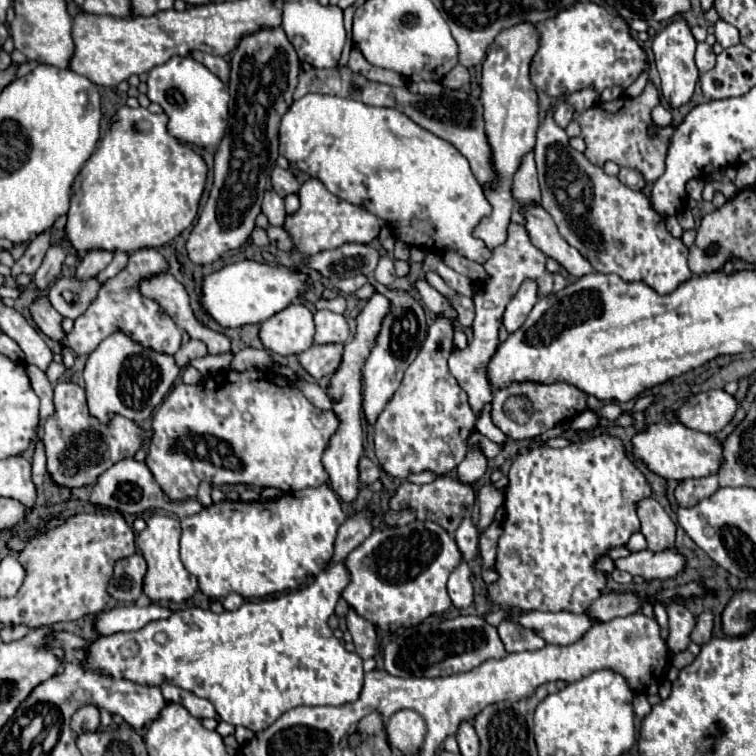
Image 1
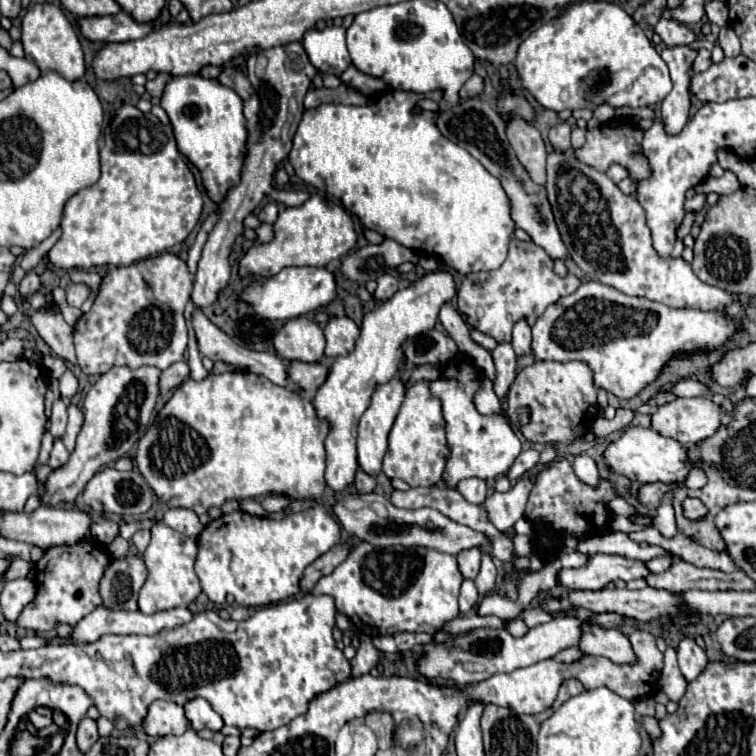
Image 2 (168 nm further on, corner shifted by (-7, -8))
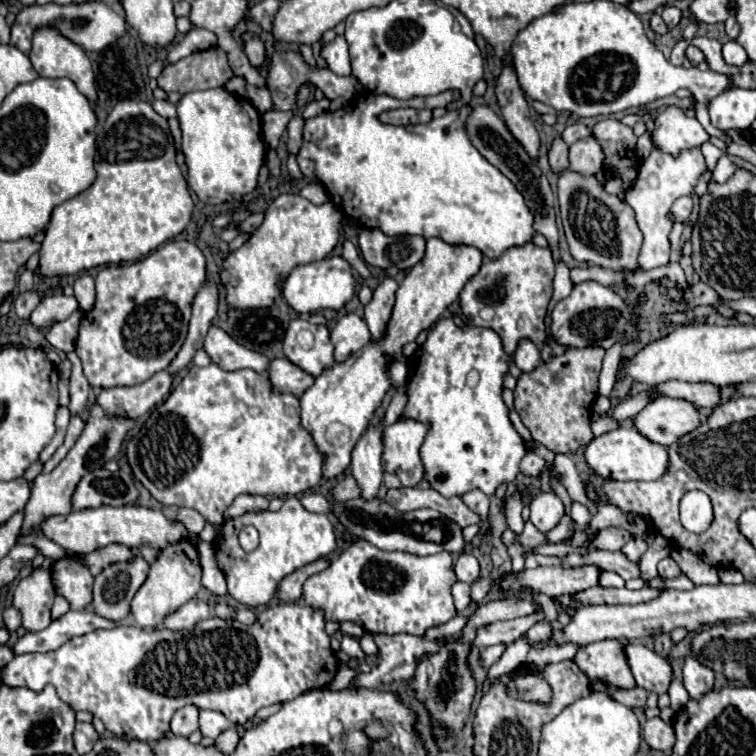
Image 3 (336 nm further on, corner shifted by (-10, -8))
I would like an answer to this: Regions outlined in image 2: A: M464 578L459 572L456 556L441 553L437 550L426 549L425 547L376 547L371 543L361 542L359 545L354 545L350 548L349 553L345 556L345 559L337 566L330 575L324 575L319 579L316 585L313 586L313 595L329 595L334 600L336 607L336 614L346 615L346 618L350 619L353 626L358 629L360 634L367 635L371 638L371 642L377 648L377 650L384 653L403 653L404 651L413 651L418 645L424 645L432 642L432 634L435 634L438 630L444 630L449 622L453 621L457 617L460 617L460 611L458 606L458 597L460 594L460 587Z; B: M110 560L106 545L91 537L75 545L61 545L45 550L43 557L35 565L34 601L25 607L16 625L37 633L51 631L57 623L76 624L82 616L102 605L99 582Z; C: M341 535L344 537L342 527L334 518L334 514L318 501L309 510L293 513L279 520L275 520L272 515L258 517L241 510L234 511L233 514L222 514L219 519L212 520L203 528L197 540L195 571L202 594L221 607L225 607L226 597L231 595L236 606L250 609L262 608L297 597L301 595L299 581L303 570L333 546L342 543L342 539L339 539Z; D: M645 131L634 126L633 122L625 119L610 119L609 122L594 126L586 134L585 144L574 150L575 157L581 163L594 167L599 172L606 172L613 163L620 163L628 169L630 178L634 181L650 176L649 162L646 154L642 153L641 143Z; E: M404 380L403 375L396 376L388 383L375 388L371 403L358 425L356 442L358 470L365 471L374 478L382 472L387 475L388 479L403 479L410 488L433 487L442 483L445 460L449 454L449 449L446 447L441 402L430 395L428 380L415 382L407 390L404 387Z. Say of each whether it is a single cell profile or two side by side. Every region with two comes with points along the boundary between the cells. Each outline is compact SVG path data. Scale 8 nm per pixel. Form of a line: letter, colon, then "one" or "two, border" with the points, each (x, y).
A: two, border (431, 634), (429, 632), (401, 631), (371, 638)
B: one
C: one
D: one
E: two, border (406, 390), (388, 432), (387, 448), (381, 462), (382, 471)

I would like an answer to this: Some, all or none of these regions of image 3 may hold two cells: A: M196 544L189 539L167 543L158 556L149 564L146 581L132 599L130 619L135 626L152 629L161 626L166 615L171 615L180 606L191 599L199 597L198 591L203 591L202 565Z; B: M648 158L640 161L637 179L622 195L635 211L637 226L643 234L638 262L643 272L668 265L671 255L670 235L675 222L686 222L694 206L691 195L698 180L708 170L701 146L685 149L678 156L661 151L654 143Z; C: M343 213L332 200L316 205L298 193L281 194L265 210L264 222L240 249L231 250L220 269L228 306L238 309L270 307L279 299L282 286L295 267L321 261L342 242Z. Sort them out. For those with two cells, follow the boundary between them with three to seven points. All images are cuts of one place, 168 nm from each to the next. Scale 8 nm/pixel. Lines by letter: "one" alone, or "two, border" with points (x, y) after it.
A: one
B: two, border (690, 195), (680, 196), (672, 204), (670, 218), (674, 222)
C: one

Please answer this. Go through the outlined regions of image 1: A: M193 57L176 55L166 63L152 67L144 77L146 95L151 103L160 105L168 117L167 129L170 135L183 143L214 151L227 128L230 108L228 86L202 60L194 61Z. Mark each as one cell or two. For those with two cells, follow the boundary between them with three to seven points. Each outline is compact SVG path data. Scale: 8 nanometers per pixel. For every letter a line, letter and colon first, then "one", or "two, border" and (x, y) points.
A: one

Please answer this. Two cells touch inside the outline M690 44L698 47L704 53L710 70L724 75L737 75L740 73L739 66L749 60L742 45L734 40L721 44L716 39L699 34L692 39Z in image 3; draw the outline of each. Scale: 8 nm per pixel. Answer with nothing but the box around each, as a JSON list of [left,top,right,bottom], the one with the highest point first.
[[690,34,740,75],[722,40,749,67]]

